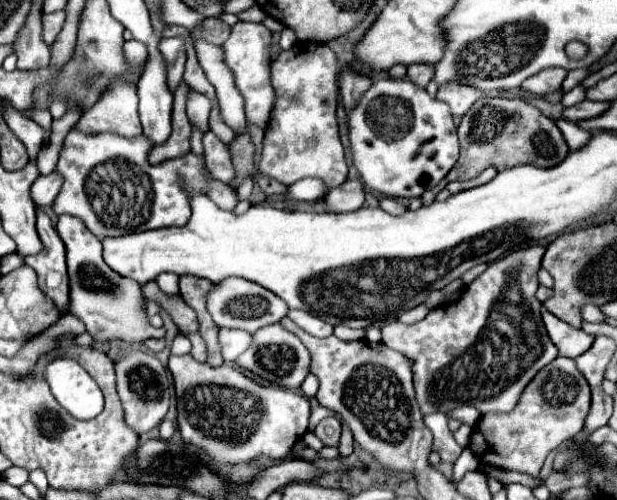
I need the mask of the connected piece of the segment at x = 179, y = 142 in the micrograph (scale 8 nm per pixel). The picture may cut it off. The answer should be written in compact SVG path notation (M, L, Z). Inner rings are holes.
M181 83L177 87L175 103L172 111L172 132L171 139L159 147L153 147L149 153L149 163L161 163L167 159L175 159L181 155L187 155L191 151L191 123L185 115L185 97L187 97L189 87Z

